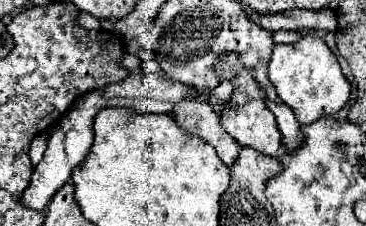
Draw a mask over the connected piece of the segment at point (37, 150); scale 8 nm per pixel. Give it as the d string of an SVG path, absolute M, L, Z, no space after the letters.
M44 133L36 135L36 139L32 141L32 147L30 147L30 159L34 165L38 165L44 157L44 151L46 151L46 145L48 145L48 137Z

